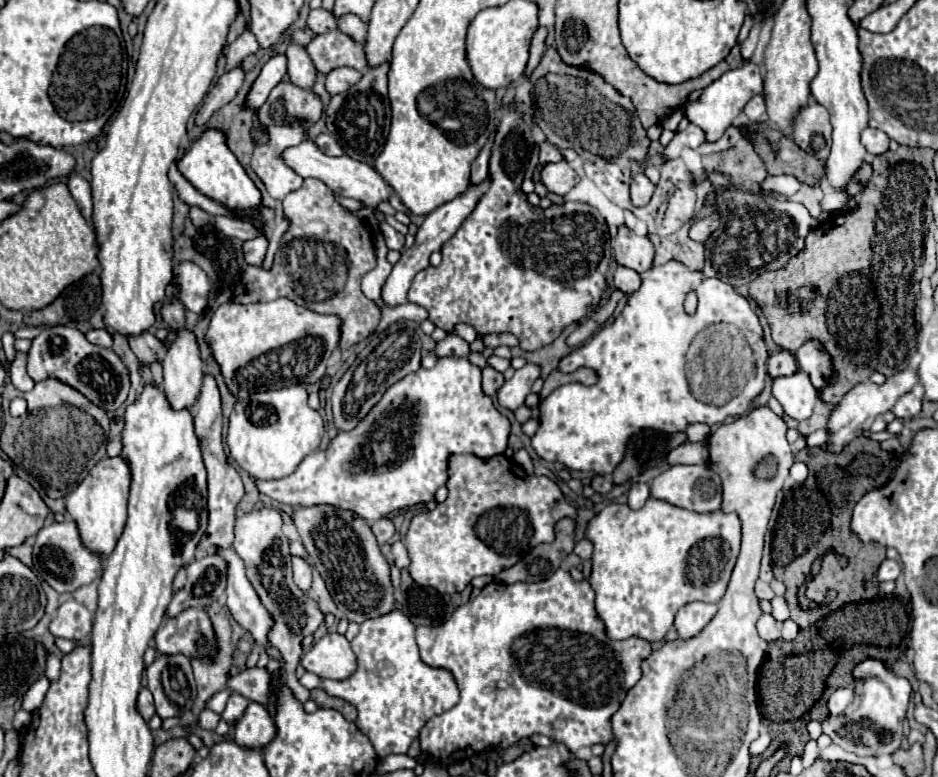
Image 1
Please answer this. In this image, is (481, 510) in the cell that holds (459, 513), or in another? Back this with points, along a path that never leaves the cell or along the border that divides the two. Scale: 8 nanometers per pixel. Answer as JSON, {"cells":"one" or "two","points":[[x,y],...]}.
{"cells":"one","points":[[470,509]]}

